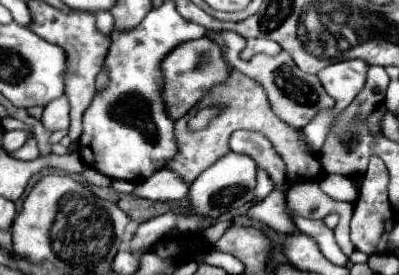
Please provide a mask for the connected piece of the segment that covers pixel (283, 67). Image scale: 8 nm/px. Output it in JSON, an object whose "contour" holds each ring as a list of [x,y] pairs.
{"contour":[[[206,31],[206,37],[218,39],[222,43],[224,49],[224,59],[230,67],[242,71],[244,75],[256,79],[258,83],[264,85],[270,105],[274,109],[274,113],[286,121],[292,127],[304,127],[308,125],[322,109],[334,109],[334,101],[326,95],[326,91],[322,89],[318,79],[306,79],[306,73],[302,73],[298,69],[298,65],[294,63],[294,59],[290,59],[288,51],[280,51],[278,55],[266,55],[266,53],[256,53],[250,61],[240,59],[242,53],[242,37],[238,33],[232,31],[218,31],[216,35],[212,35],[210,31]]]}

